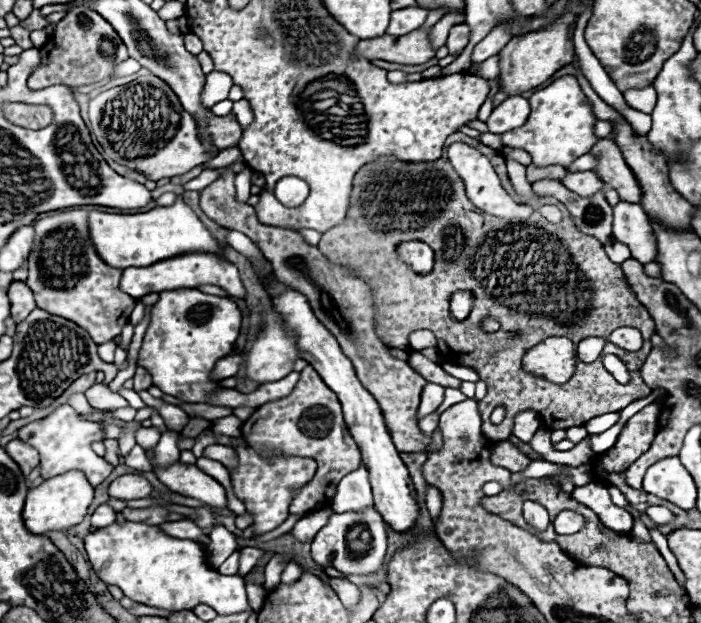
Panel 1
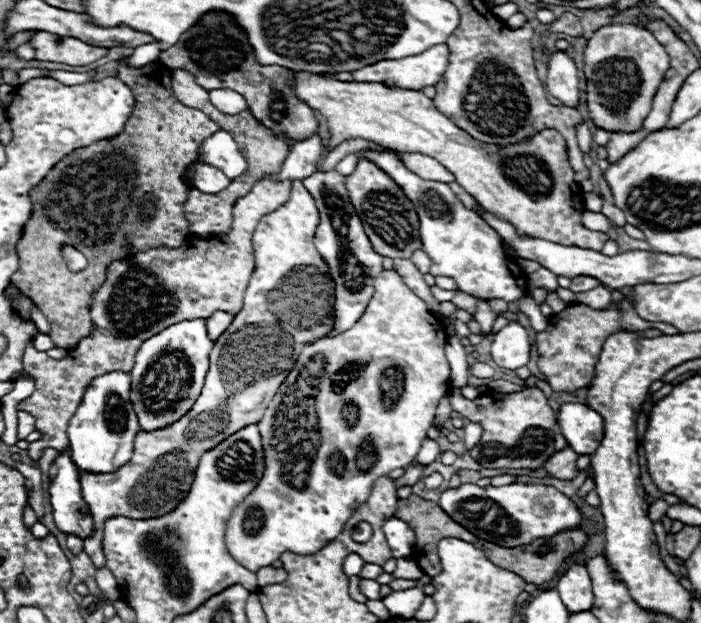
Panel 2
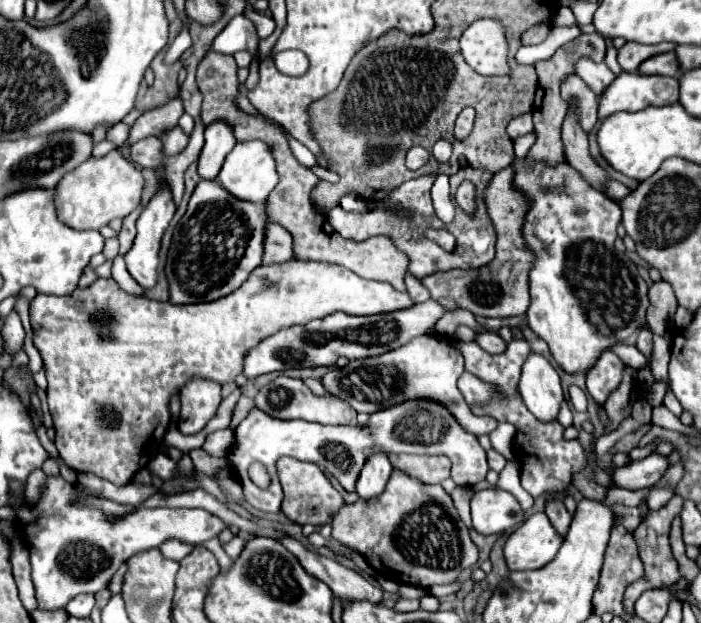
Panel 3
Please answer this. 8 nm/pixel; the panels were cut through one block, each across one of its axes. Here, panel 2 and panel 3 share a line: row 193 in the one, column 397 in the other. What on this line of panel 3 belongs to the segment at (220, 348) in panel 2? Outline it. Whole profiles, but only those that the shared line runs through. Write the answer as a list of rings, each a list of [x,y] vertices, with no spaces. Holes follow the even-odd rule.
[[[290,260],[290,262],[284,262],[284,264],[270,264],[270,266],[256,268],[248,276],[248,280],[242,284],[242,288],[234,290],[226,298],[220,298],[220,300],[214,300],[214,302],[186,304],[186,306],[176,306],[176,304],[170,304],[170,302],[150,300],[148,296],[128,294],[112,278],[108,278],[108,280],[98,278],[88,288],[76,288],[68,296],[38,294],[30,304],[30,318],[32,318],[32,330],[34,330],[34,344],[40,350],[42,360],[44,360],[44,368],[46,368],[48,406],[50,406],[50,414],[52,414],[54,428],[56,428],[56,448],[60,452],[60,458],[64,460],[66,466],[70,466],[76,472],[92,472],[96,476],[102,476],[102,474],[136,474],[138,470],[148,466],[148,462],[160,452],[160,442],[164,440],[164,432],[168,430],[168,402],[176,394],[176,390],[180,392],[180,388],[184,388],[186,382],[190,382],[194,376],[208,378],[208,380],[214,380],[218,384],[232,382],[242,370],[242,360],[244,360],[246,350],[252,348],[254,344],[258,344],[260,340],[264,340],[266,336],[270,336],[270,334],[274,334],[274,332],[278,332],[280,328],[286,328],[286,326],[304,324],[304,322],[310,322],[314,318],[322,318],[322,316],[328,316],[328,314],[334,314],[334,312],[346,312],[346,314],[352,314],[352,316],[368,316],[368,314],[382,314],[382,312],[408,308],[412,304],[414,302],[410,300],[410,296],[406,292],[398,292],[390,284],[362,280],[354,272],[346,270],[344,266],[312,262],[312,260],[300,260],[300,262]]]

